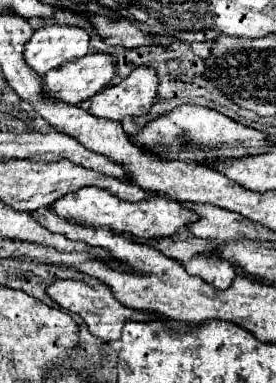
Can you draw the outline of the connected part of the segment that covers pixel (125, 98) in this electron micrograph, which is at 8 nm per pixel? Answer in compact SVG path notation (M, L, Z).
M141 66L133 70L121 84L97 92L91 98L89 114L115 122L121 122L125 116L143 116L155 102L157 82L157 72Z

